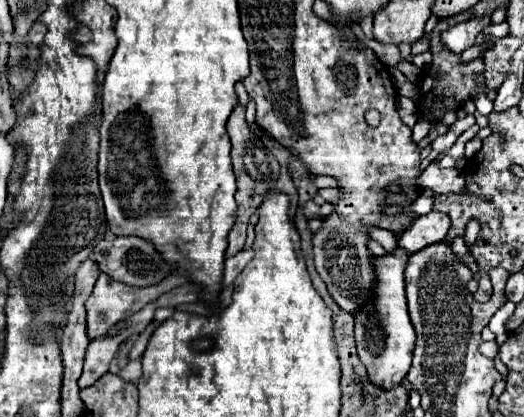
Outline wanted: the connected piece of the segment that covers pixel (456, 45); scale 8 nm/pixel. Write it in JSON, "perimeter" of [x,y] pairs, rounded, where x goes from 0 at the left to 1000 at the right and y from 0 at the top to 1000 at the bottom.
{"perimeter":[[[899,43],[891,53],[876,53],[872,62],[861,62],[857,72],[845,77],[842,96],[845,106],[868,125],[868,129],[880,129],[884,120],[891,120],[895,110],[906,106],[906,86],[933,58],[933,43]]]}

